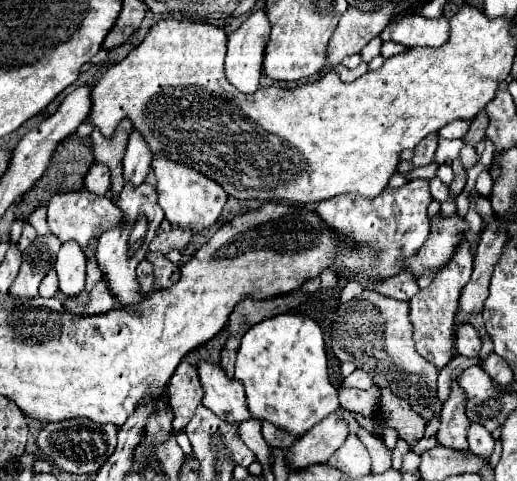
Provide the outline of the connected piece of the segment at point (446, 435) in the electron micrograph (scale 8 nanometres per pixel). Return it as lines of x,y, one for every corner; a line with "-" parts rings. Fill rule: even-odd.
458,376
450,382
450,396
442,408
442,424
438,430
438,442
446,448
466,450
466,432
470,420
466,418
466,394
462,394
462,386
458,386

